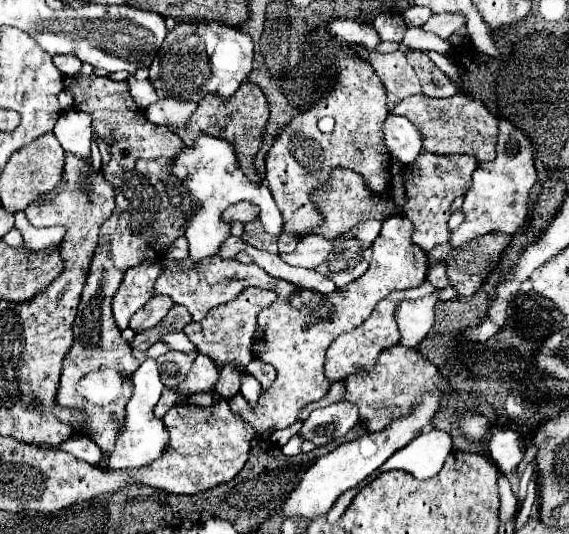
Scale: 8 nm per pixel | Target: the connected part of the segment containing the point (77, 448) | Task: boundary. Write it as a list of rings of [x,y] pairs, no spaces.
[[[85,436],[69,438],[69,440],[61,442],[61,444],[57,444],[55,448],[57,448],[57,450],[63,450],[63,452],[69,452],[69,454],[73,454],[75,458],[85,460],[85,462],[89,462],[89,464],[93,464],[93,466],[101,460],[101,450],[99,450],[99,446],[97,446],[91,438],[85,438]]]

